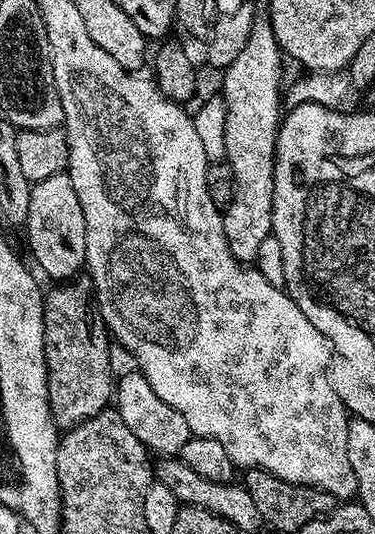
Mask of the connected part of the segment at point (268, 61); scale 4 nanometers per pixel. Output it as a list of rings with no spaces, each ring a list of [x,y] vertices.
[[[255,17],[249,41],[240,55],[223,71],[223,89],[221,98],[227,112],[225,113],[225,161],[233,169],[233,201],[225,209],[223,228],[225,237],[235,259],[244,265],[254,264],[257,249],[264,243],[265,237],[271,235],[271,218],[273,217],[273,181],[275,180],[275,142],[279,136],[281,122],[281,92],[284,90],[283,63],[285,56],[279,48],[277,37],[271,28],[270,18]]]

